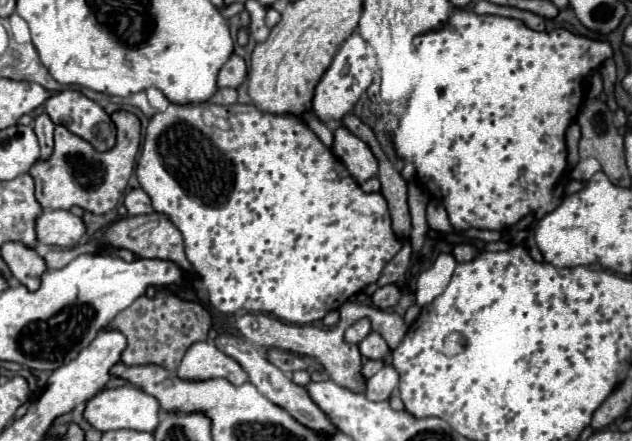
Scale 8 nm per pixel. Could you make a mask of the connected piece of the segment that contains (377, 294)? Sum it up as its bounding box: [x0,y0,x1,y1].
[372,283,402,309]

